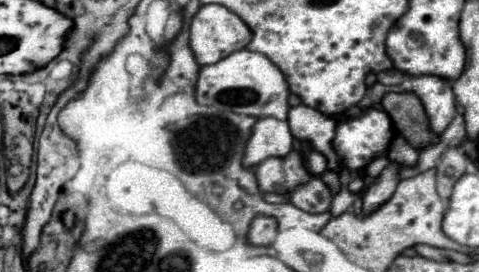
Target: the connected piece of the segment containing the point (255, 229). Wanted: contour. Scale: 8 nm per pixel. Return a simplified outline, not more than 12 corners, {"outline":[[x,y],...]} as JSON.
{"outline":[[257,216],[245,242],[271,246],[277,234],[275,218]]}

